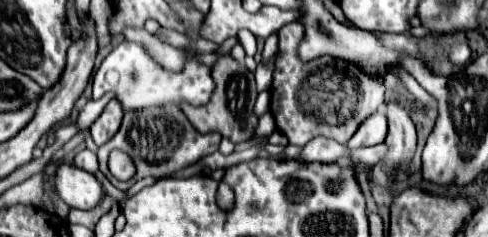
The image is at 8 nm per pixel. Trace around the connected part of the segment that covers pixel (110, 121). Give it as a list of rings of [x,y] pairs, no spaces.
[[[111,100],[105,110],[101,112],[101,116],[91,124],[91,136],[95,140],[97,146],[101,146],[103,142],[107,142],[111,136],[115,136],[115,132],[121,126],[121,118],[123,118],[123,108],[119,104],[119,100]]]

